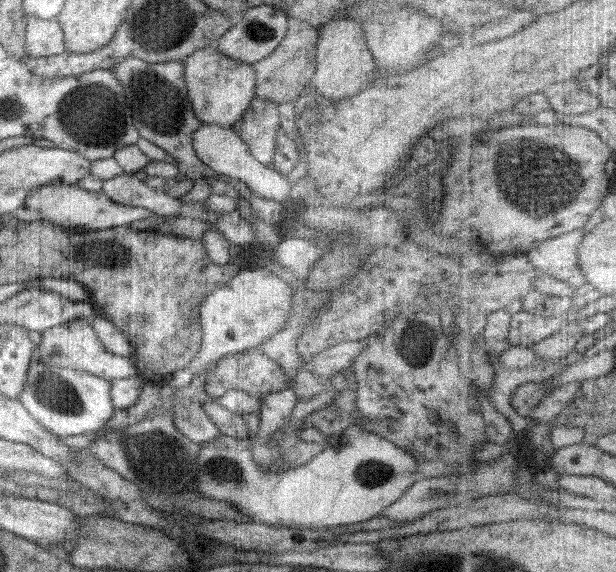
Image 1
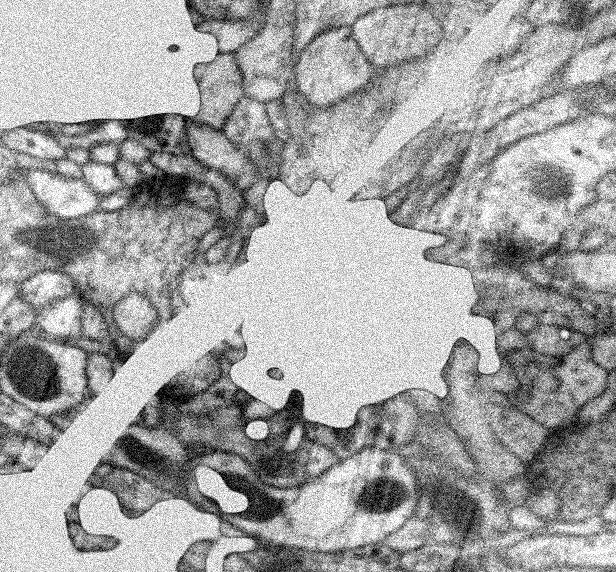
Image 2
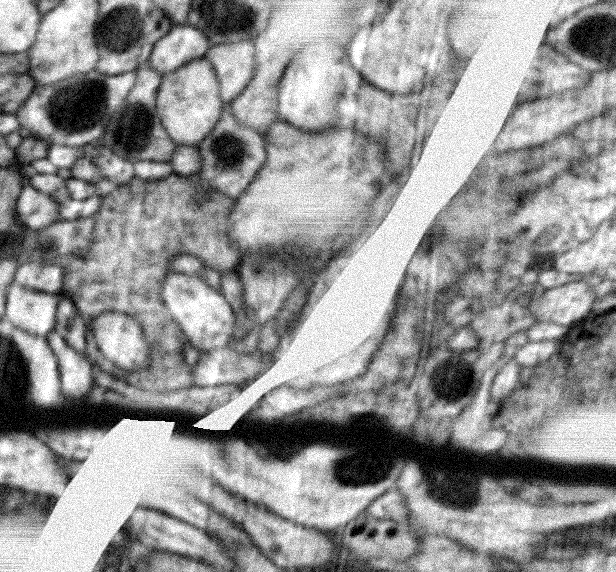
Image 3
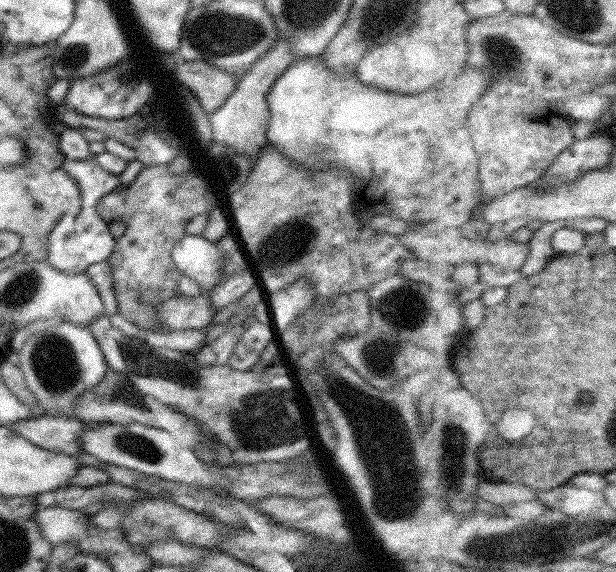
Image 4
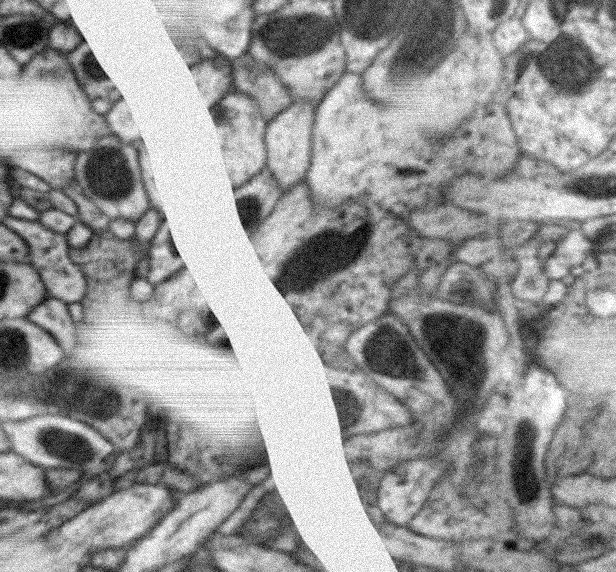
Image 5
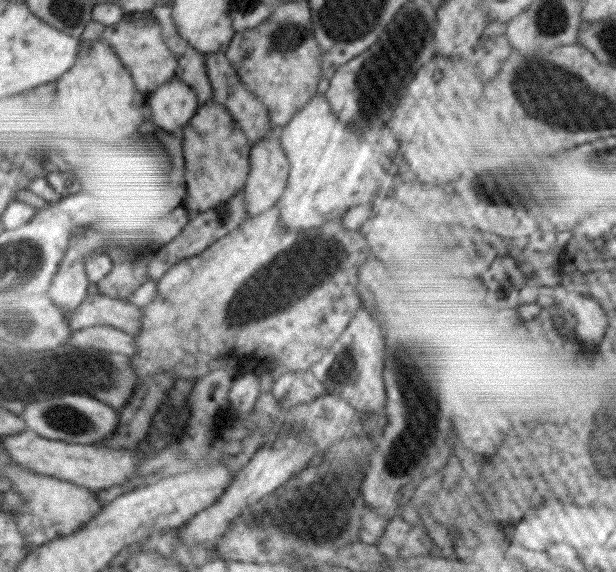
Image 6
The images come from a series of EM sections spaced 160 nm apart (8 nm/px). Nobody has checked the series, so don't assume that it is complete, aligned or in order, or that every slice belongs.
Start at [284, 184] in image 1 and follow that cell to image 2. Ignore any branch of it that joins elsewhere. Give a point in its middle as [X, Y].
[209, 148]

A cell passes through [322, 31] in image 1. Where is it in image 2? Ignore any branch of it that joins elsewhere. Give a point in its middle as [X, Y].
[331, 64]

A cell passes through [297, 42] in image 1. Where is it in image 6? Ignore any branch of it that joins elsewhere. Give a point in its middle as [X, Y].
[243, 107]

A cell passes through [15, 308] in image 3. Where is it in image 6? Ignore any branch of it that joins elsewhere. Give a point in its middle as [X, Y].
[21, 263]

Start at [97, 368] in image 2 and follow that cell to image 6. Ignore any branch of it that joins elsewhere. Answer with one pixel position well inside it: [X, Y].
[70, 288]

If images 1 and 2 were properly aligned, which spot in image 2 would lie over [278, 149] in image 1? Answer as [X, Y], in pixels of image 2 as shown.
[267, 139]

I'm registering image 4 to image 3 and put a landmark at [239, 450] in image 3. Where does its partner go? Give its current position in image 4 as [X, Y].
[221, 448]

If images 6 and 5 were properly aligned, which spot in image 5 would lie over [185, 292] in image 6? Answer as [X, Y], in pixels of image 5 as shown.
[153, 311]

